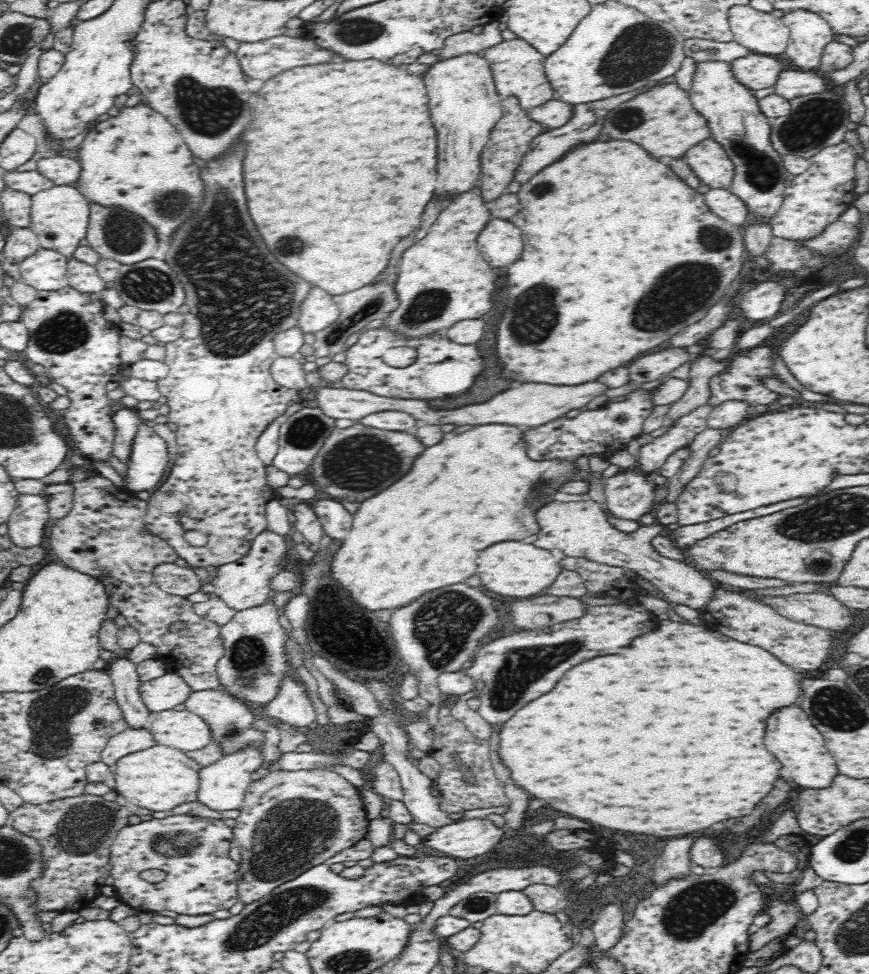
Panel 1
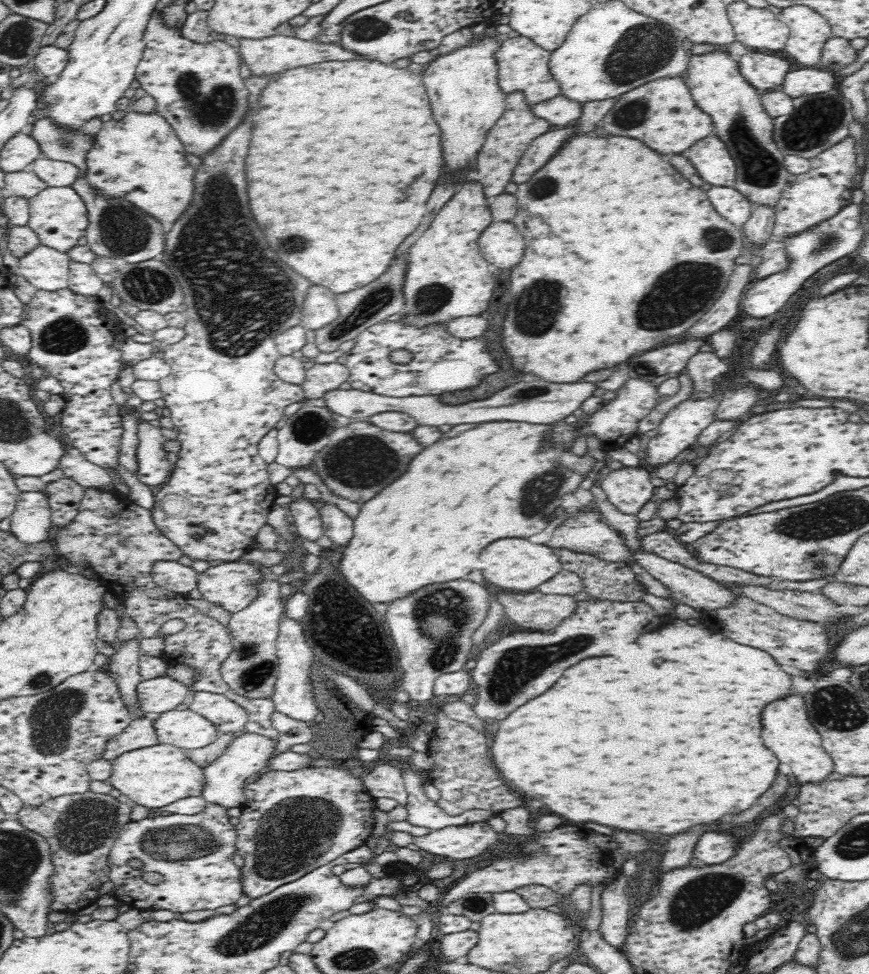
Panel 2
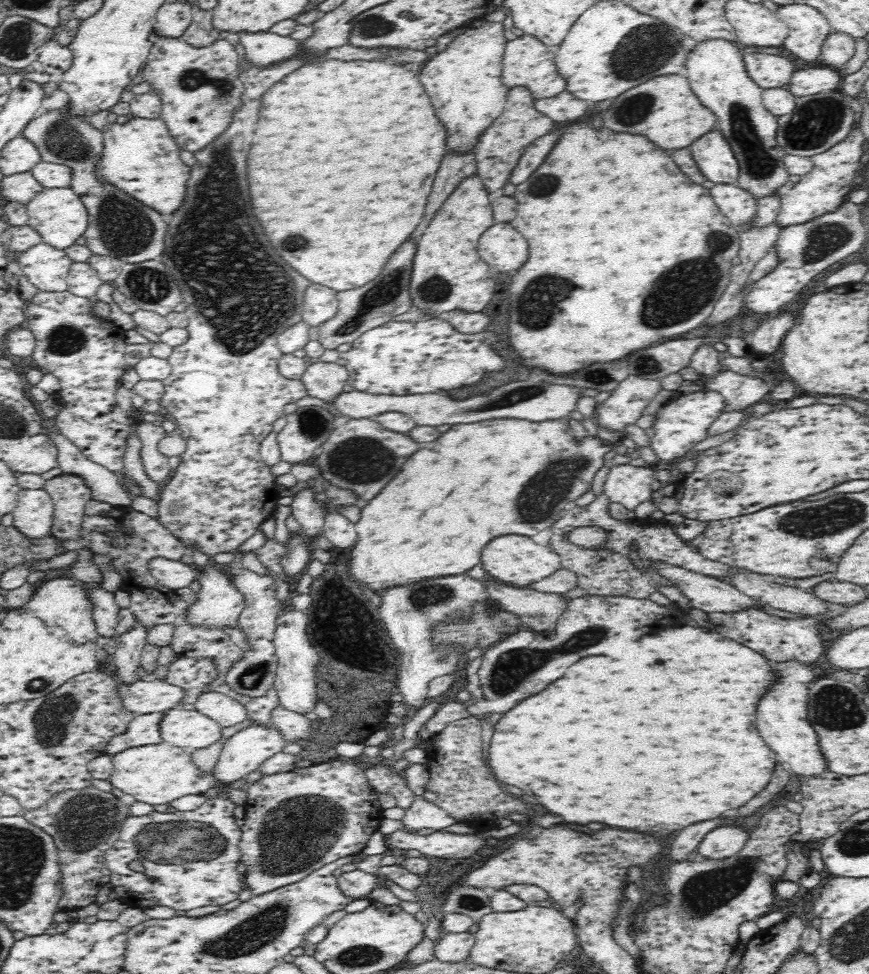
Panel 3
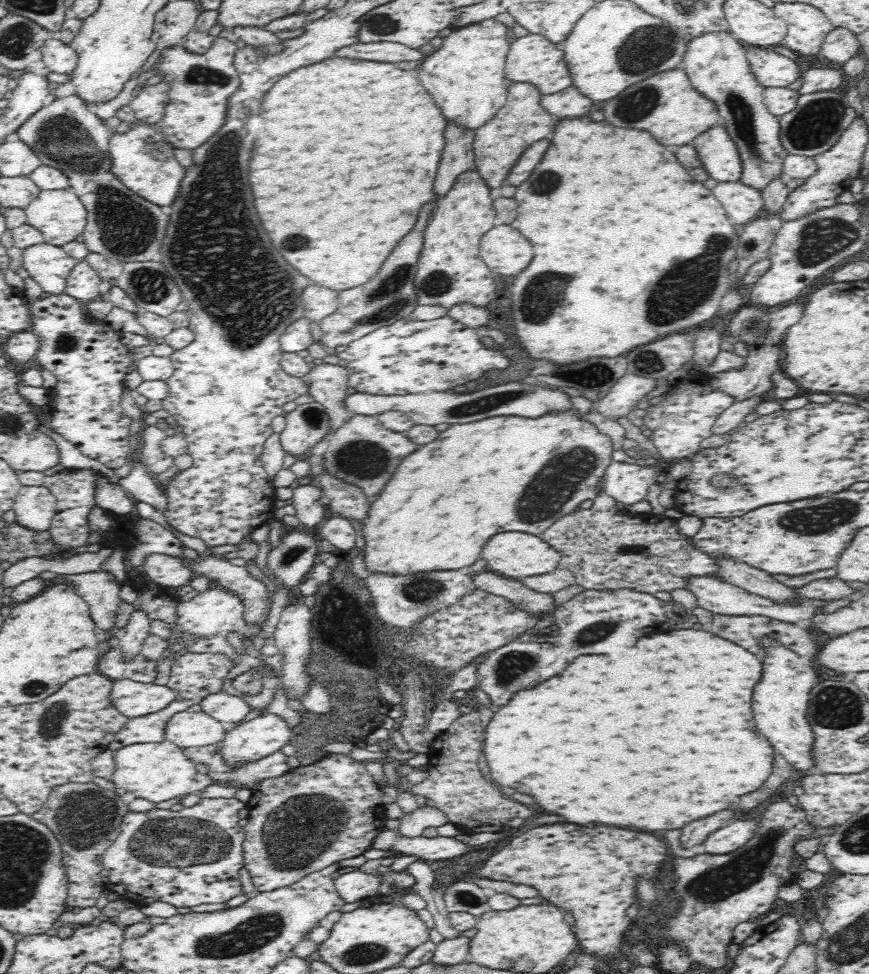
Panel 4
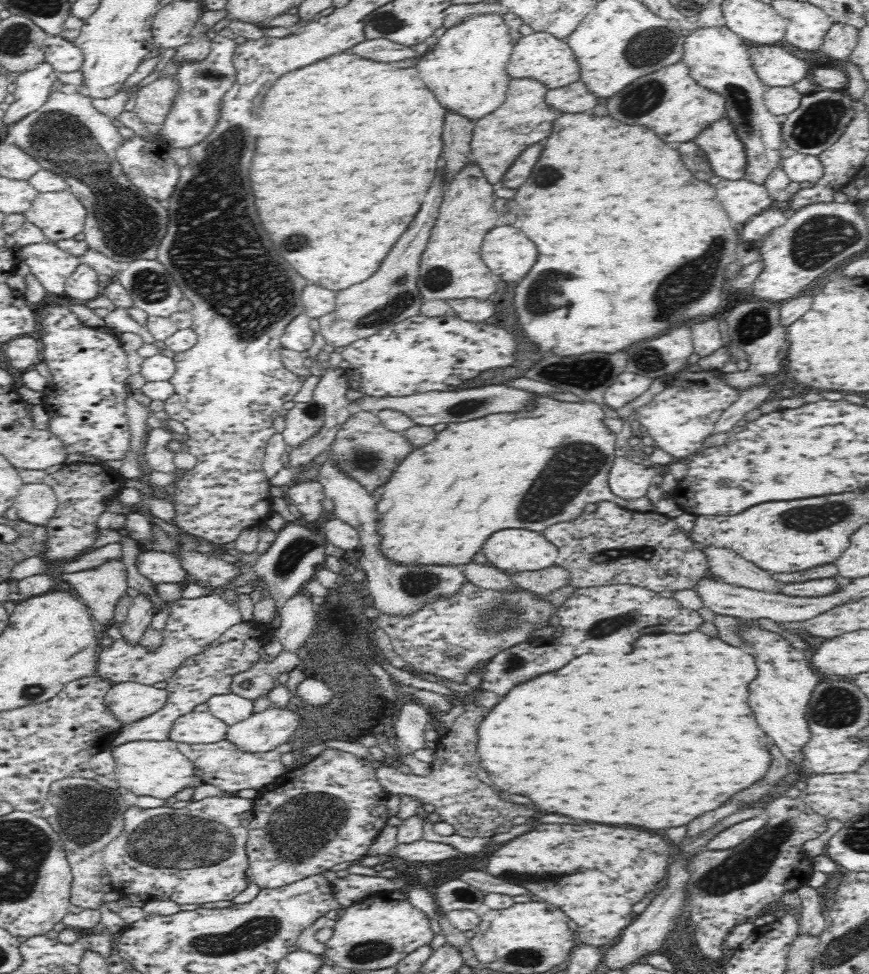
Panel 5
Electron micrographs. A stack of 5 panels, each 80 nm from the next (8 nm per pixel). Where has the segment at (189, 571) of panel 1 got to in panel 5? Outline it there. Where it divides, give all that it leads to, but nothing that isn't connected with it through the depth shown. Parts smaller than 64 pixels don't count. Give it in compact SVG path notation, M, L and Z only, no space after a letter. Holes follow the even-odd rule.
M141 550L135 566L140 574L152 582L188 582L188 574L180 565L176 553Z

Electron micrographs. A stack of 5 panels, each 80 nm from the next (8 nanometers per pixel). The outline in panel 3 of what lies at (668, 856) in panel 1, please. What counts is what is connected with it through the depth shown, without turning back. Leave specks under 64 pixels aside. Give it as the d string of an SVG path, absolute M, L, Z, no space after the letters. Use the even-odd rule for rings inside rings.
M714 818L706 822L698 822L692 826L686 826L686 830L680 830L676 840L672 842L670 848L670 858L676 861L686 861L691 852L696 851L700 840L714 828L722 826L724 818Z

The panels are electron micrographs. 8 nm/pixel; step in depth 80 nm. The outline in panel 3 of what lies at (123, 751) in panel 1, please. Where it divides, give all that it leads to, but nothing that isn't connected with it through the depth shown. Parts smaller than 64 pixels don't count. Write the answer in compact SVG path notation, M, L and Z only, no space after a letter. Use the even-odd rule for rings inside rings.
M168 710L162 713L135 715L128 724L126 732L118 734L109 740L105 752L118 754L132 746L146 746L162 742L160 725Z

